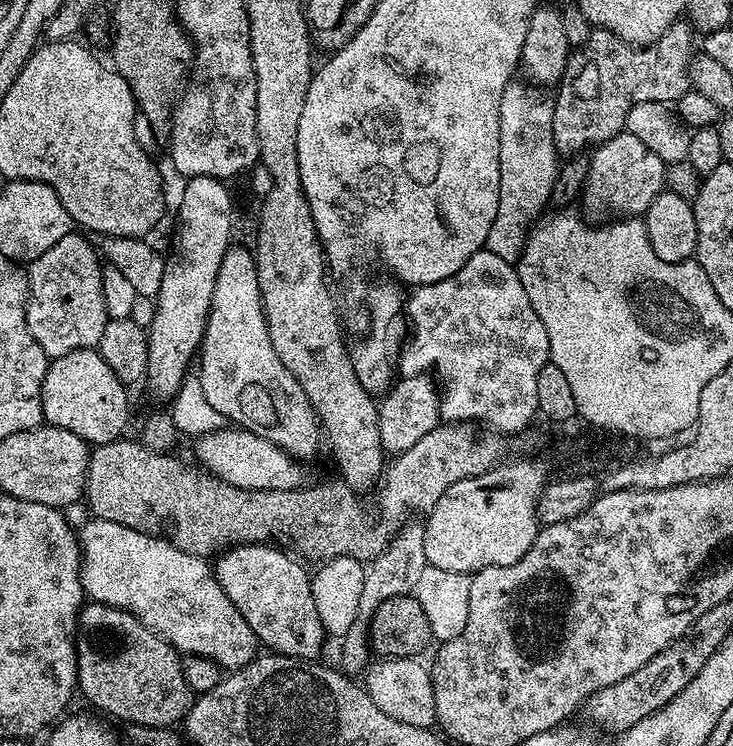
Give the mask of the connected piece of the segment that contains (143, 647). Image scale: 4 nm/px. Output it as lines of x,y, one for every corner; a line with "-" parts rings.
88,602
81,607
80,615
76,618
76,683
78,685
79,695
84,695
90,703
101,713
109,712
112,716
124,720
125,725
141,724
142,726
158,726
159,728
170,728
179,725
187,716
189,708
192,706
194,693
190,686
186,686
186,678
182,678
182,666
180,665
181,653
177,652
171,644
166,643
158,634
154,634
145,626
141,620
134,618
126,610
118,610
114,606
106,606
95,602

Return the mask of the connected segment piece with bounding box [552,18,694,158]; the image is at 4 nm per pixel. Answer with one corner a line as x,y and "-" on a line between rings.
684,18
669,26
662,38
643,46
628,44
610,30
593,27
584,45
569,55
563,81
555,89
552,125
554,146
561,157
587,153
625,131
626,114
638,102
671,105
683,98
693,87
692,36
694,29

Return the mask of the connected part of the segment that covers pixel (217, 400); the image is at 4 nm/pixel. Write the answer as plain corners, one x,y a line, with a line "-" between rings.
228,247
222,262
218,262
218,278
214,282
210,314
198,349
198,377
203,393
206,394
210,405
224,416
225,421
266,438
286,450
286,454
290,454
294,459
307,462
319,454
320,444
322,448
320,417
312,408
310,398
306,398
306,390
302,390
298,378
290,374
290,370
282,366
282,358
274,354
274,342
270,342
268,323
264,317
264,303
260,297
256,257
249,249
247,252
244,248
236,247

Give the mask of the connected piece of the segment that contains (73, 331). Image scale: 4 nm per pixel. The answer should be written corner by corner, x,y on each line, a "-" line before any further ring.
73,230
66,238
54,242
46,254
42,254
37,260
31,261
27,269
28,274
28,305
26,306
26,322
30,334
34,334
34,342
42,346
42,350
55,358
62,354
70,354
74,350
83,348
96,348
102,338
102,330
106,330
108,311
106,302
102,298
102,274
104,268
92,249
92,244
87,240
87,235

